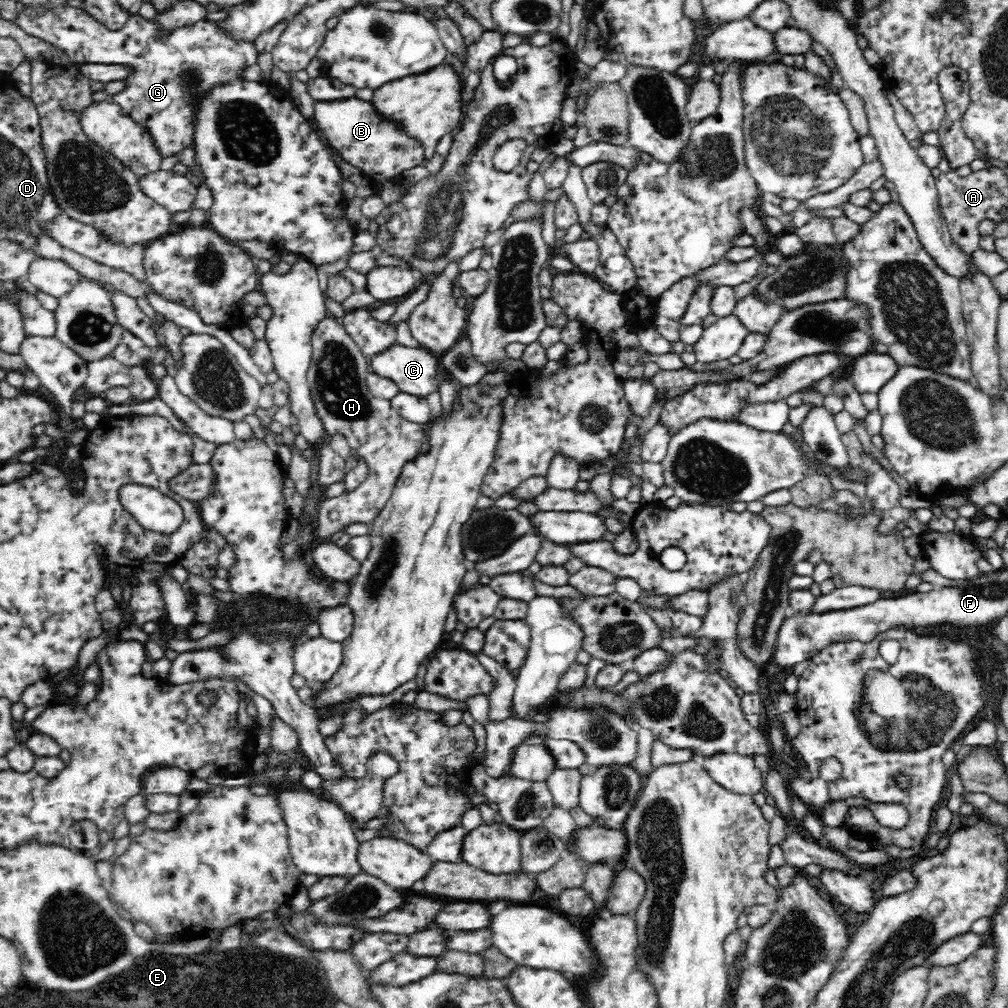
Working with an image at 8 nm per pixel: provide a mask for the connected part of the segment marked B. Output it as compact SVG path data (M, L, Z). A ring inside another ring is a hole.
M354 97L332 101L316 101L315 118L320 130L323 132L326 140L330 142L330 145L340 150L343 158L370 178L379 178L383 181L390 180L405 170L422 165L422 162L426 159L425 151L421 144L409 138L400 125L389 123L388 120L382 120L375 112L371 102L359 100Z

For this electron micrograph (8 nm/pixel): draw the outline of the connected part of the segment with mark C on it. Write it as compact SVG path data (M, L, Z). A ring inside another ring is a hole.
M392 345L372 357L370 368L371 372L394 381L400 392L412 396L426 397L439 388L441 367L428 349Z

